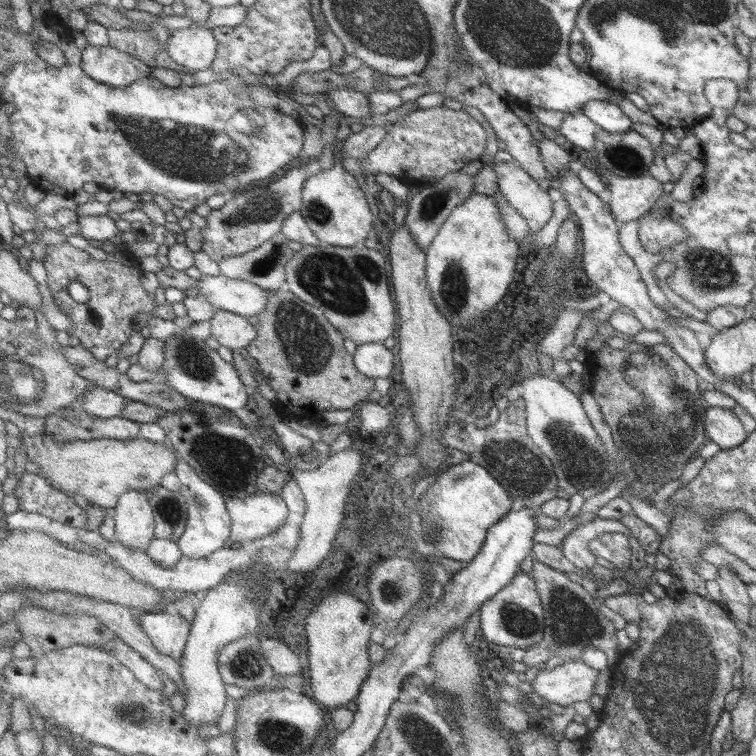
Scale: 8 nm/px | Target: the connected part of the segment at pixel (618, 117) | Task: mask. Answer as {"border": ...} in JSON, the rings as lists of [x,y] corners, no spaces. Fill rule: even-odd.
{"border":[[[590,100],[583,108],[583,113],[594,121],[594,124],[606,132],[622,134],[631,130],[632,120],[618,105],[601,100]]]}

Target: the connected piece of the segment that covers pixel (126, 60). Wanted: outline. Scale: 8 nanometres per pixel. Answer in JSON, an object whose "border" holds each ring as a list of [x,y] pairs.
{"border":[[[90,44],[83,51],[85,72],[114,88],[128,88],[150,77],[154,69],[142,61],[112,45],[98,47]]]}

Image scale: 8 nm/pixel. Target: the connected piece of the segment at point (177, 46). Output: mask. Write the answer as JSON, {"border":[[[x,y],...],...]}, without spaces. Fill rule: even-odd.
{"border":[[[190,26],[178,29],[167,42],[167,52],[184,70],[204,71],[211,69],[217,59],[219,40],[215,31]]]}

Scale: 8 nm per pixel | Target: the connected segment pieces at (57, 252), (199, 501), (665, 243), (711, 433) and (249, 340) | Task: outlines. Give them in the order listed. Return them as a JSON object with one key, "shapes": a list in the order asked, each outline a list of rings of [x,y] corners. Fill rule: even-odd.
{"shapes":[[[[68,241],[50,245],[43,260],[48,272],[48,286],[55,298],[63,303],[65,314],[73,325],[70,335],[86,348],[89,348],[98,360],[106,362],[120,350],[130,336],[134,334],[134,318],[140,312],[158,310],[156,294],[144,288],[144,270],[138,257],[126,247],[108,255],[100,261],[87,251],[80,250]],[[81,282],[89,289],[89,300],[82,304],[70,296],[70,284]]],[[[178,458],[177,476],[183,485],[180,492],[184,494],[189,506],[189,523],[185,535],[179,540],[182,554],[189,558],[208,558],[231,542],[233,536],[233,518],[222,495],[213,485],[210,485],[188,462]]],[[[666,210],[650,212],[638,224],[638,234],[642,246],[651,253],[657,254],[664,248],[672,248],[679,242],[687,240],[685,228],[678,226]]],[[[707,409],[704,415],[704,428],[710,445],[719,450],[738,447],[749,436],[733,409]]],[[[217,311],[211,321],[214,338],[232,351],[248,349],[259,335],[258,328],[249,317],[235,312]]]]}

